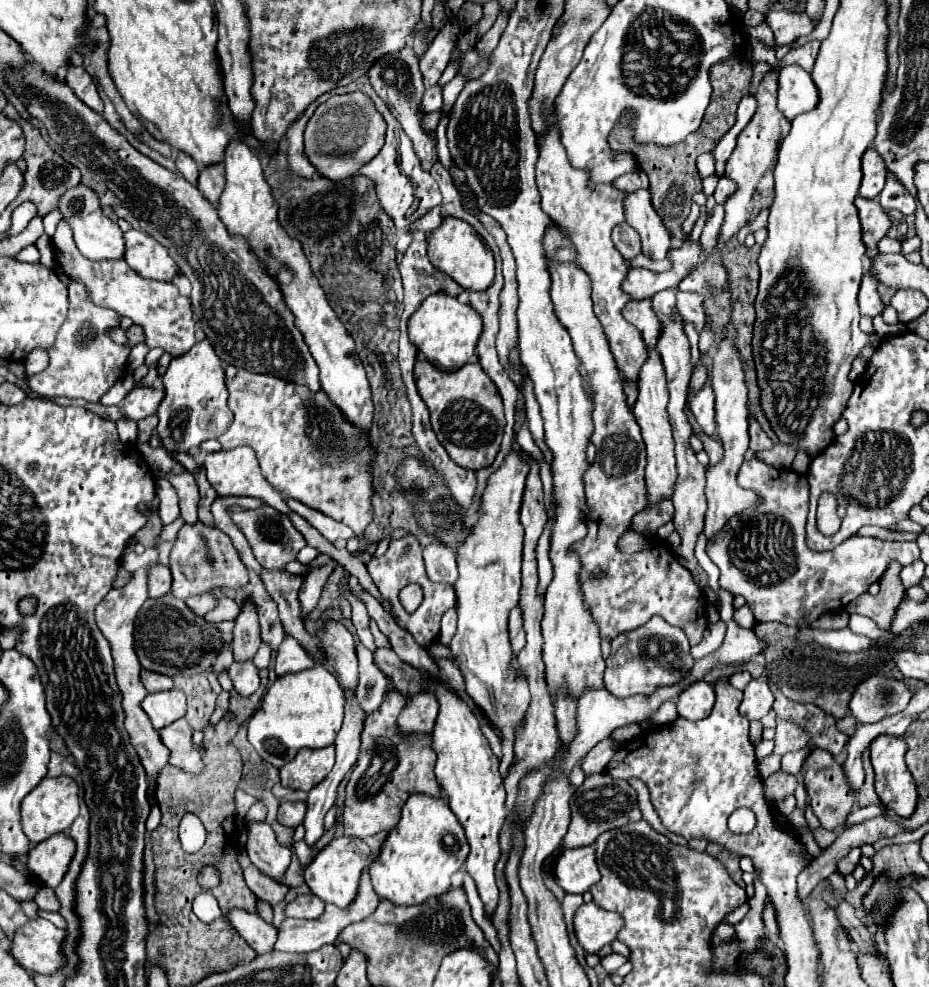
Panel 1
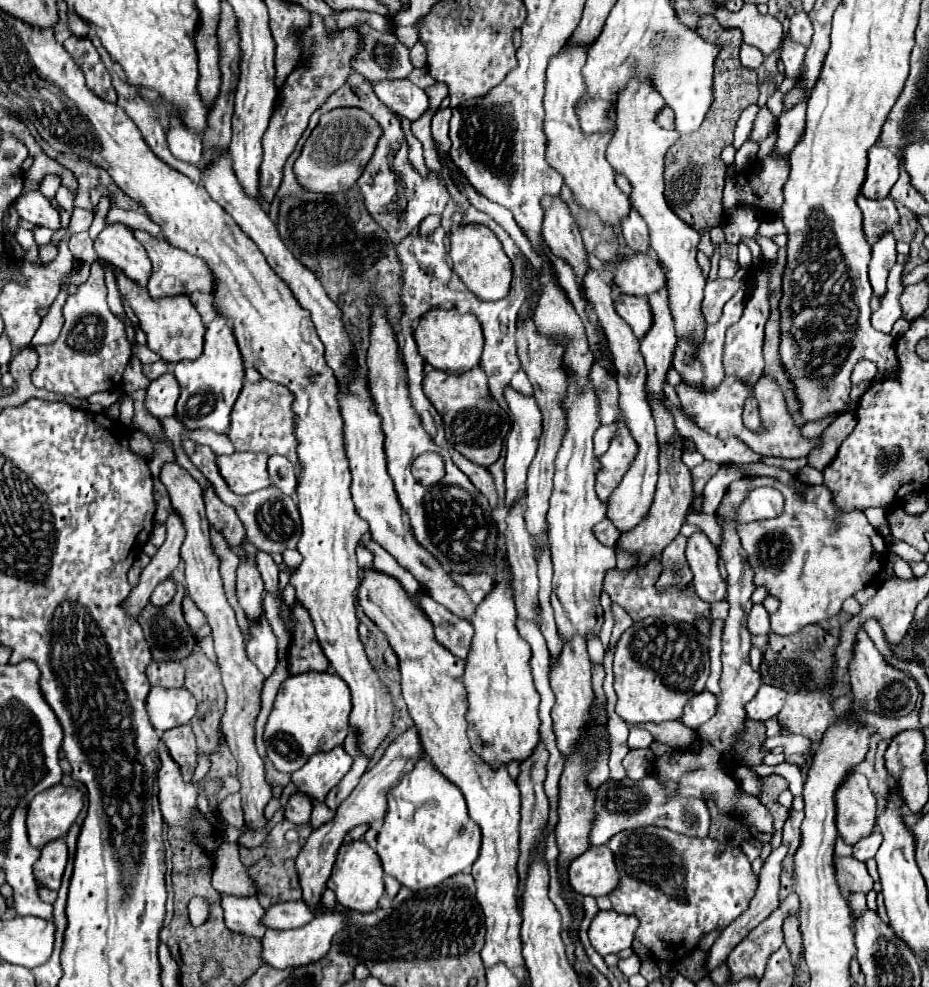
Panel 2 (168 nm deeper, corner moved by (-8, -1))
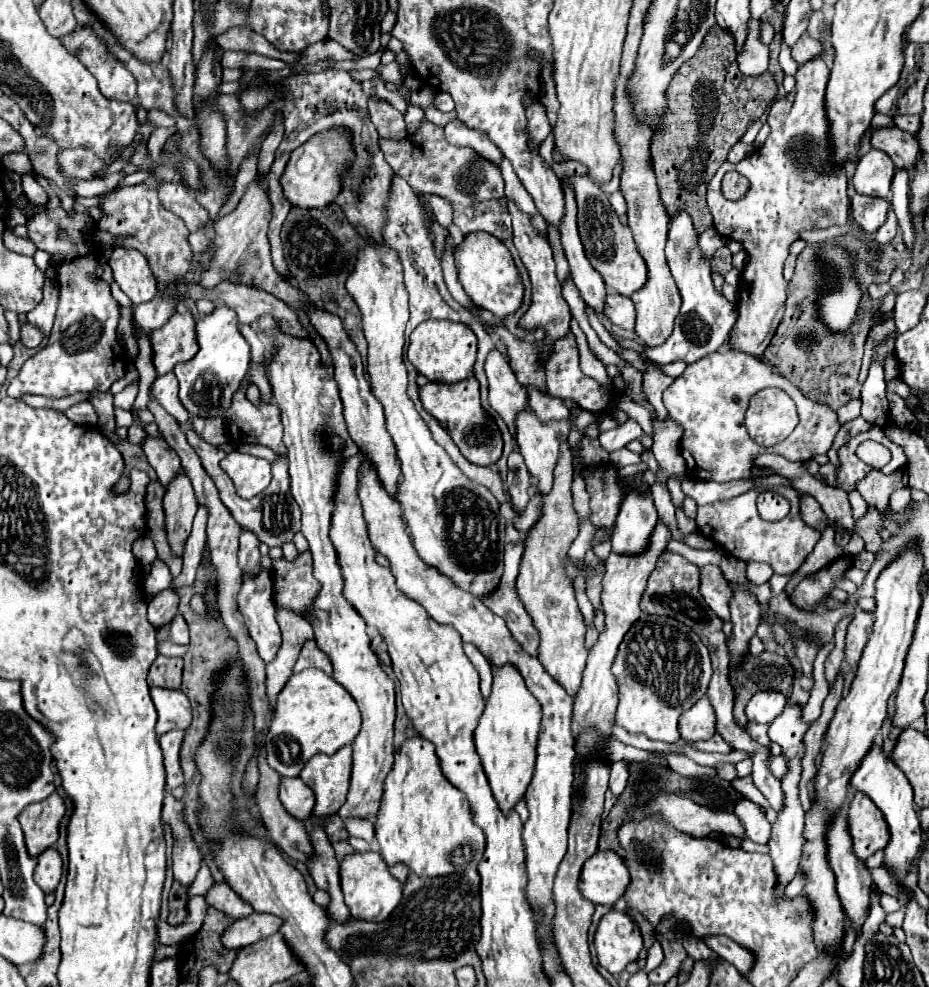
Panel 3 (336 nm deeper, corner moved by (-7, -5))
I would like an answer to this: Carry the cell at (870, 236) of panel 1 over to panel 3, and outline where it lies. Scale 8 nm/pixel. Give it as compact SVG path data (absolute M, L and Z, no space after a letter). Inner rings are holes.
M856 195L852 199L852 217L856 223L866 231L866 233L876 233L888 215L890 203L880 197L866 197L866 195Z

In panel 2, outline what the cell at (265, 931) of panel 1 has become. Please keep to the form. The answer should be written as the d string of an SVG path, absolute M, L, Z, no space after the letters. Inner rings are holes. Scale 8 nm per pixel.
M221 893L221 907L225 911L225 925L231 931L253 935L259 939L265 935L267 927L261 923L265 909L253 895L237 897Z

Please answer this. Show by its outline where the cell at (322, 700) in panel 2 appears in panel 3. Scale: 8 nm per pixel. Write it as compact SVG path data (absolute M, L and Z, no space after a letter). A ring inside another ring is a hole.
M304 669L292 675L278 695L276 715L266 735L266 761L278 775L298 777L312 755L334 755L340 747L352 743L356 731L360 731L360 711L352 695L324 671Z

